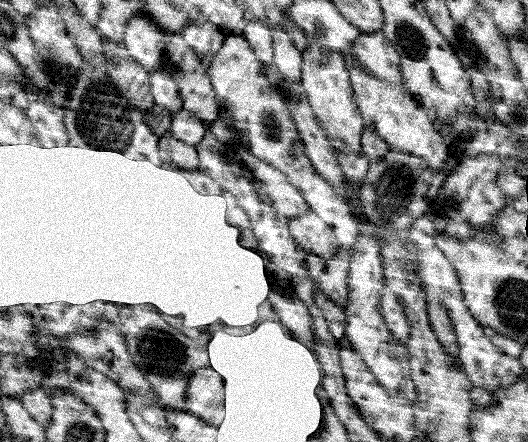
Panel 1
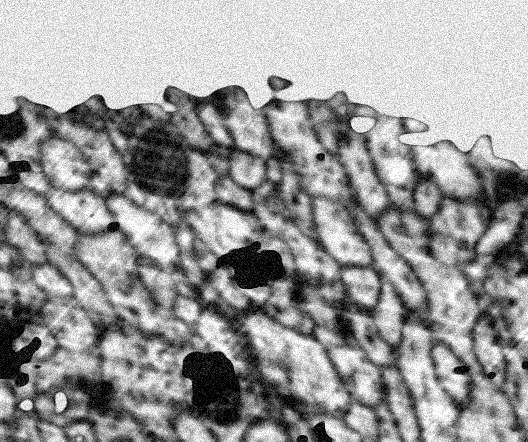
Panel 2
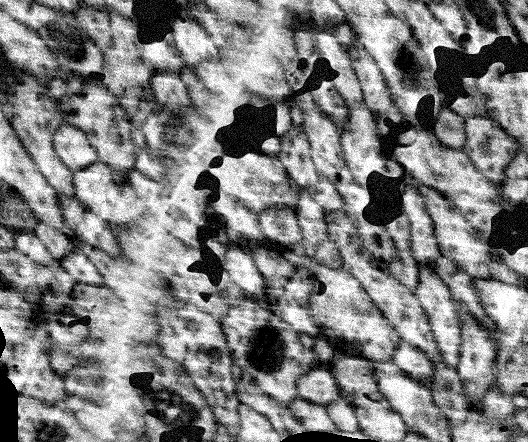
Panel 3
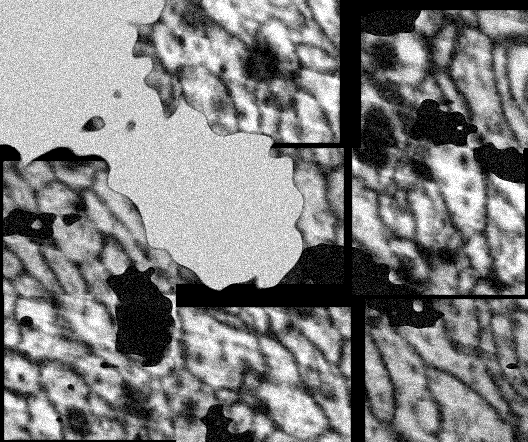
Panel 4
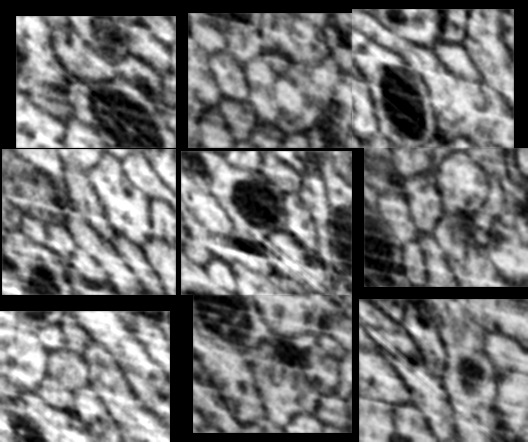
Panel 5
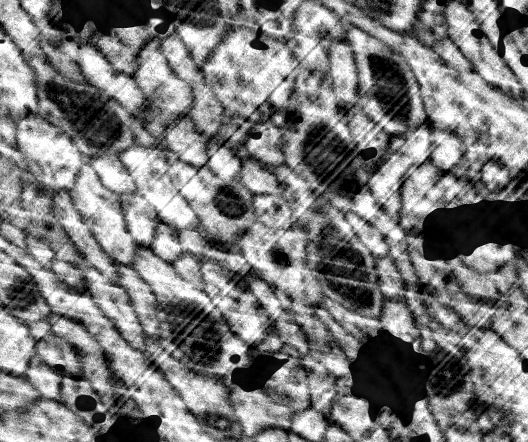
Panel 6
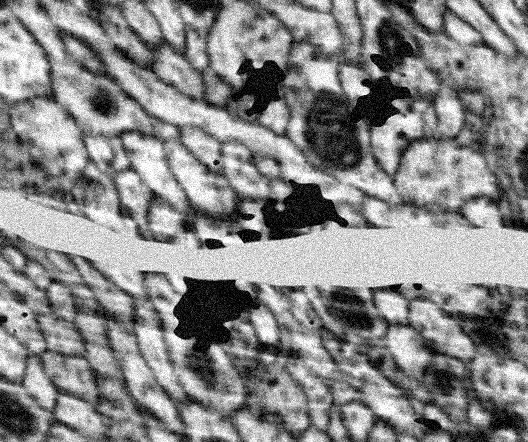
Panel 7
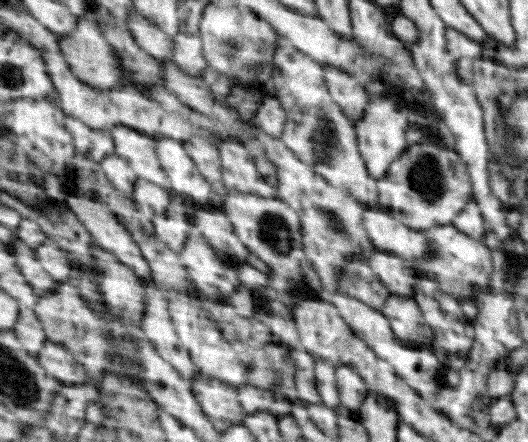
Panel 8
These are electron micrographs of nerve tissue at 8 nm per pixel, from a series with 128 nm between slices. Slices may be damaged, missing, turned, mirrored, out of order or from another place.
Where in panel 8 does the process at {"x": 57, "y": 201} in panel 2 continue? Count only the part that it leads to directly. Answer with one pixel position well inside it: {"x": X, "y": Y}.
{"x": 101, "y": 219}

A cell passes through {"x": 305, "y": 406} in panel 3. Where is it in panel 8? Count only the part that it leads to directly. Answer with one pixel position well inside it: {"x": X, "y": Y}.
{"x": 265, "y": 426}

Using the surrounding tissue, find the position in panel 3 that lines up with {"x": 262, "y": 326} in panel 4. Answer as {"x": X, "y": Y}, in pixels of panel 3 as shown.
{"x": 329, "y": 258}

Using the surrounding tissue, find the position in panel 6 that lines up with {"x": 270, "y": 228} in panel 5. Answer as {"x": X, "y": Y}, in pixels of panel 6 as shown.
{"x": 244, "y": 228}

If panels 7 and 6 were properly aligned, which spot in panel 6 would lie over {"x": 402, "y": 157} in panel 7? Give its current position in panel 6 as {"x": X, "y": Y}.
{"x": 398, "y": 184}

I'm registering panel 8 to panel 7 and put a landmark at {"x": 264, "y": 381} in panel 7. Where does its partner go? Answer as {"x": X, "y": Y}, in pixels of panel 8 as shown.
{"x": 256, "y": 341}

